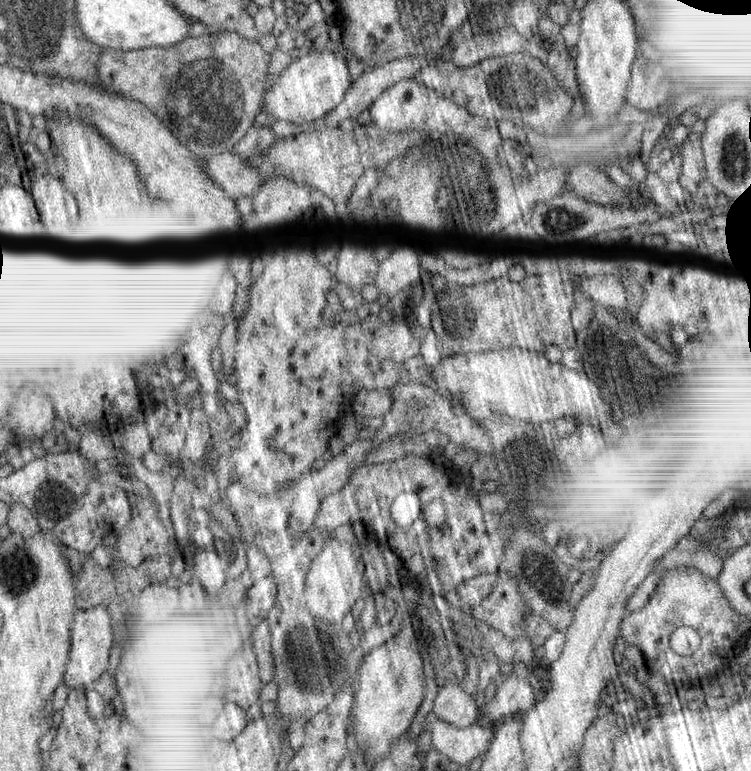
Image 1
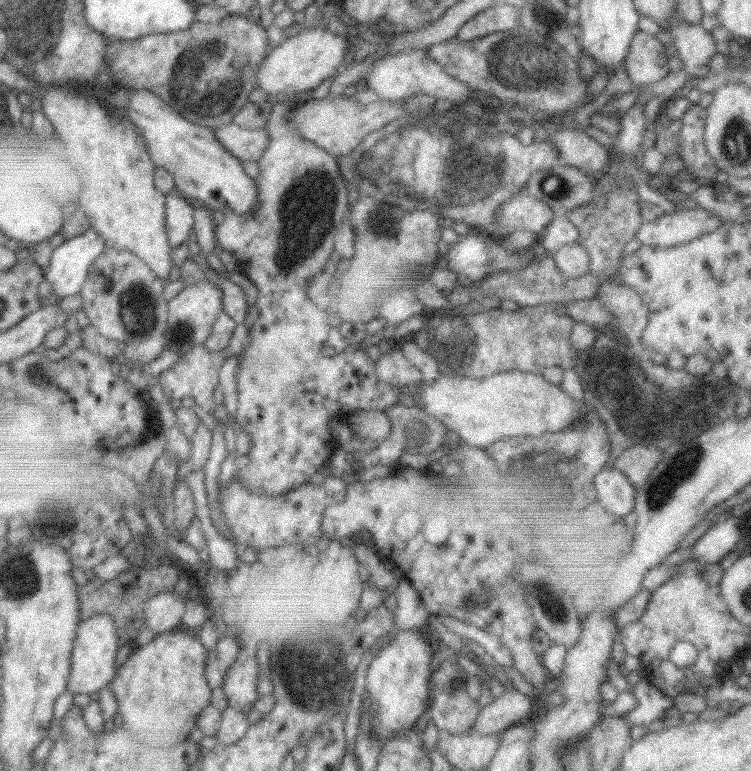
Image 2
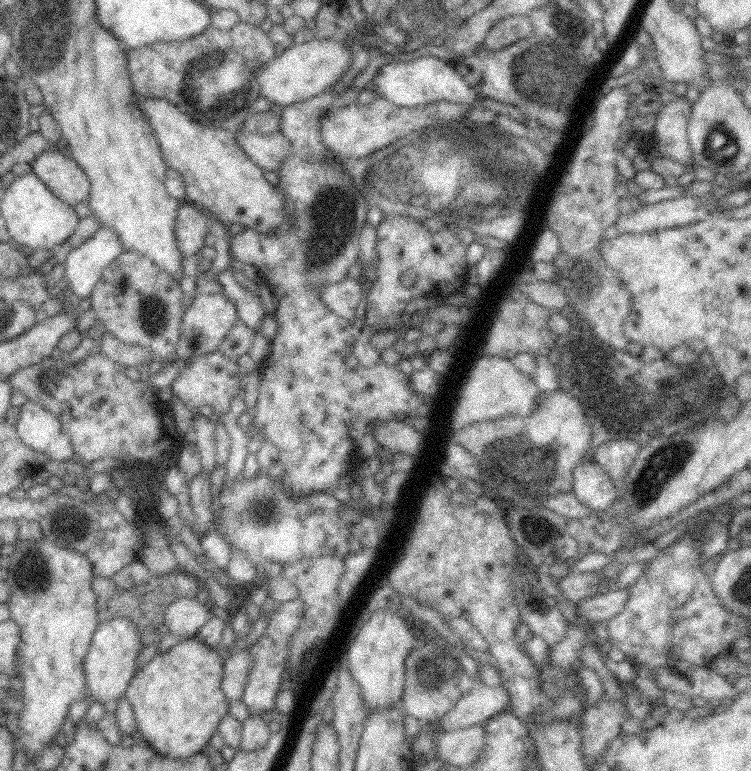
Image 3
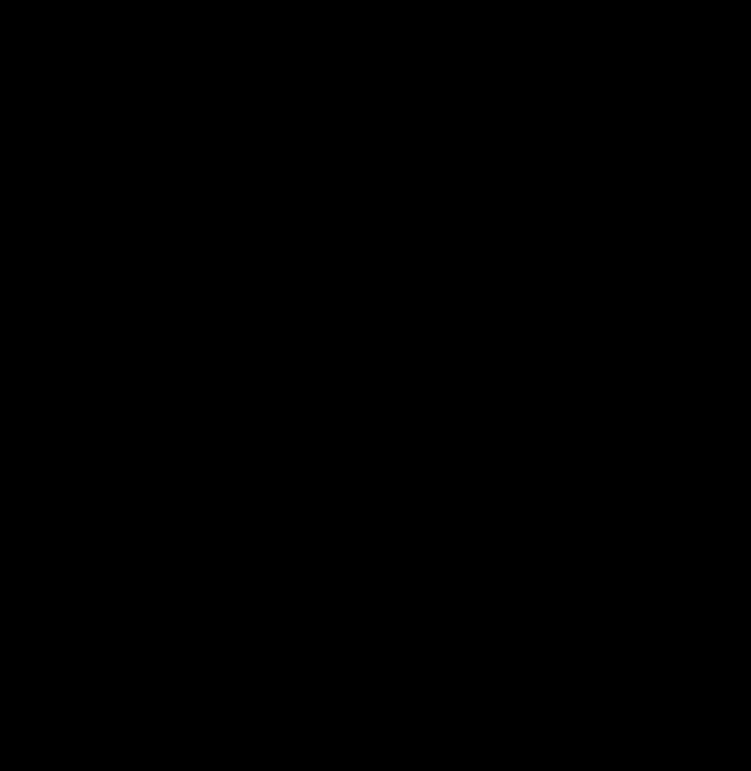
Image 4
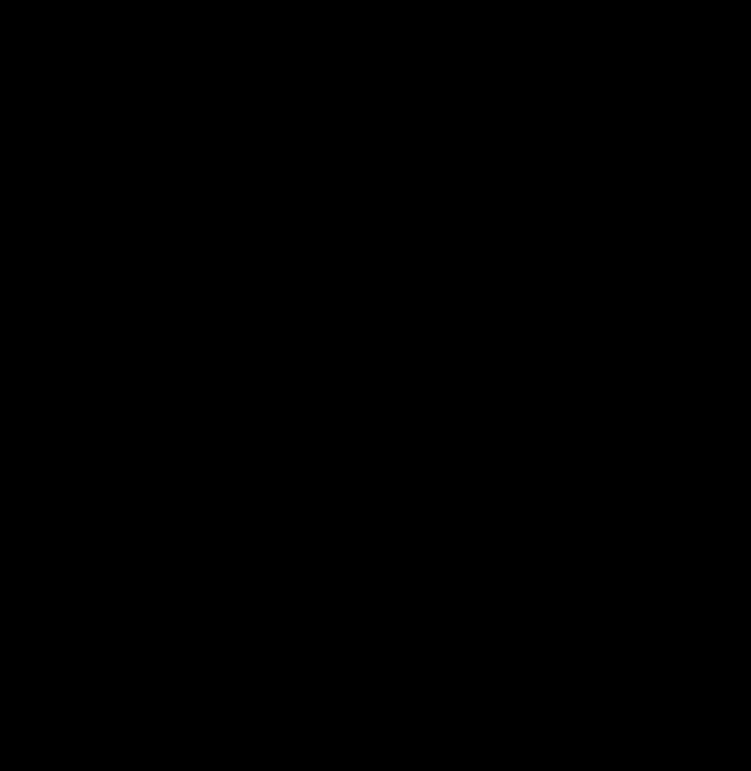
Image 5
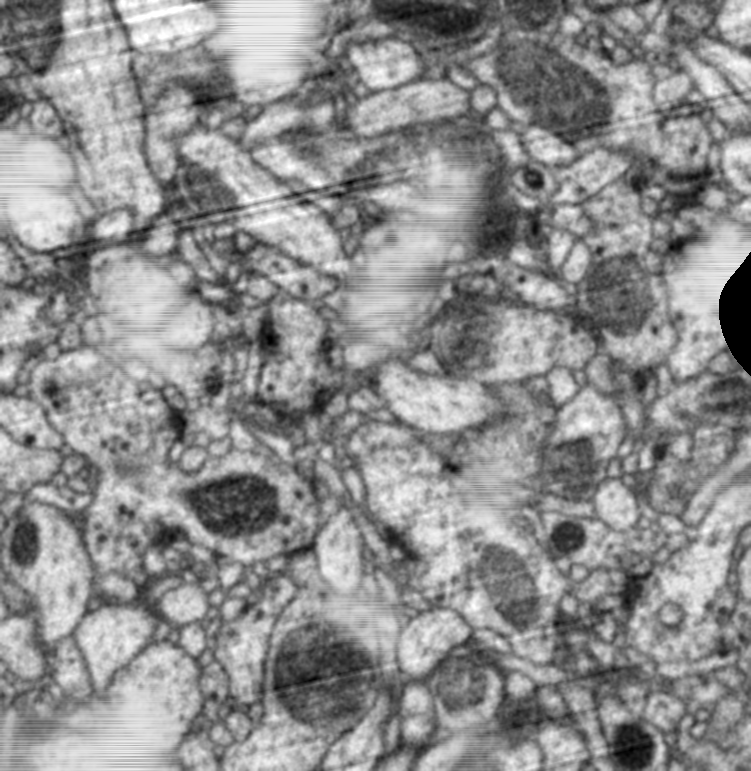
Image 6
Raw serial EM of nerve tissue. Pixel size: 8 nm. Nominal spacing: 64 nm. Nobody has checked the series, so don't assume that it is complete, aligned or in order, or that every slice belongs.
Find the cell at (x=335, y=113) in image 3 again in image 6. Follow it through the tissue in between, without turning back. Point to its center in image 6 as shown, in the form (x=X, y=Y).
(x=419, y=102)

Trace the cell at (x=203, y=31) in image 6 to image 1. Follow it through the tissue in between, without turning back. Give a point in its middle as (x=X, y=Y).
(x=114, y=13)

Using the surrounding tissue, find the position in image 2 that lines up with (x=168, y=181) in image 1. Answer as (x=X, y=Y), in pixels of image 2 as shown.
(x=170, y=153)

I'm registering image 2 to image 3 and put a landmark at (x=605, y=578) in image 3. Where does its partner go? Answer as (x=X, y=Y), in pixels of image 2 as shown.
(x=622, y=586)

